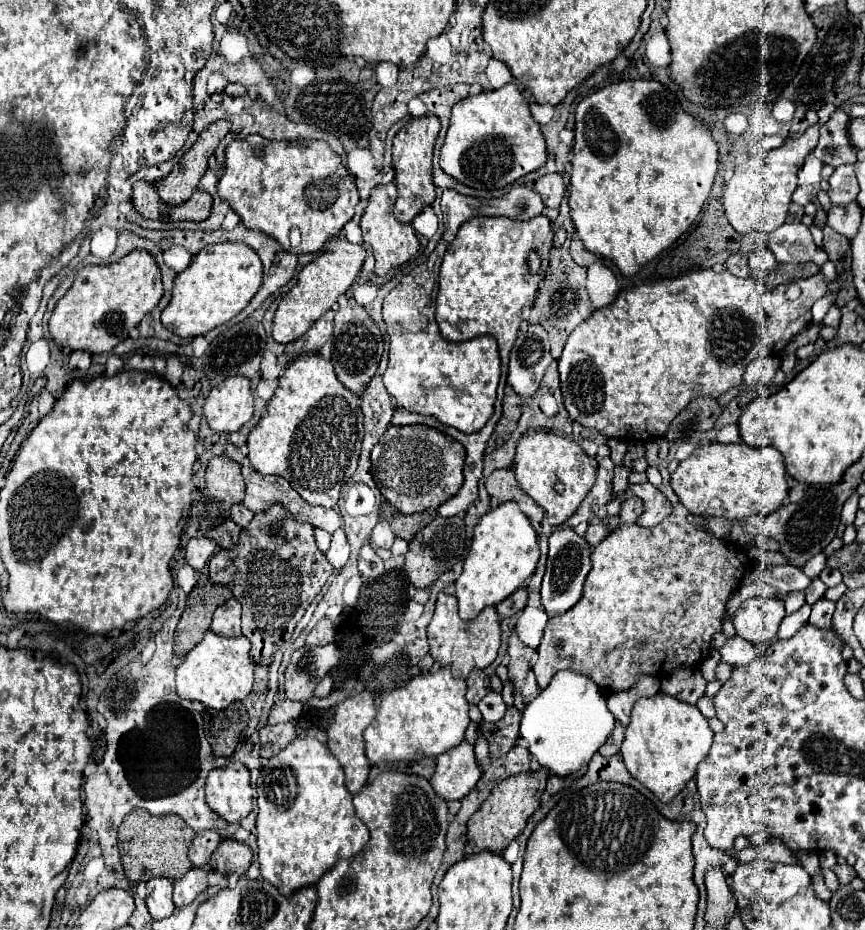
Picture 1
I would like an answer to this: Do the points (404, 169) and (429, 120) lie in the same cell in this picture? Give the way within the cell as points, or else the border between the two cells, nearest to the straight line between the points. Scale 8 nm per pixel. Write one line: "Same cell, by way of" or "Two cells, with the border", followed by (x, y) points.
Same cell, by way of (423, 125)

